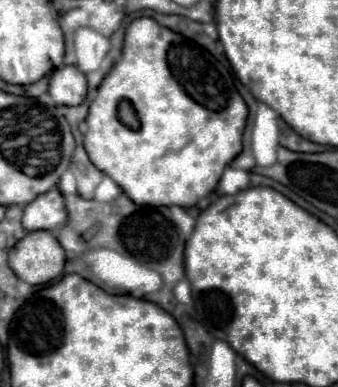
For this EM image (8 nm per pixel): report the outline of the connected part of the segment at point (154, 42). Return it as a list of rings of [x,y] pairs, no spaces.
[[[142,16],[126,28],[122,58],[106,74],[98,96],[90,104],[84,148],[96,168],[106,172],[134,204],[192,208],[216,188],[224,168],[242,152],[246,116],[246,102],[234,86],[232,68],[224,52],[218,58],[194,40],[160,26],[150,16]]]

